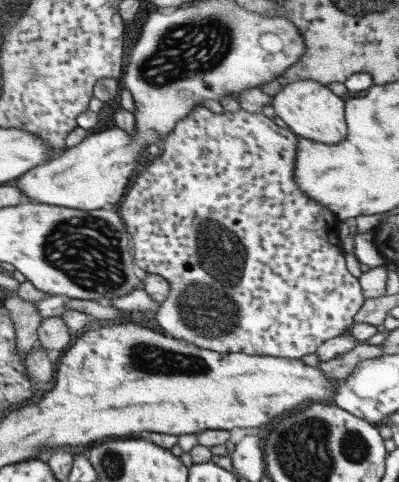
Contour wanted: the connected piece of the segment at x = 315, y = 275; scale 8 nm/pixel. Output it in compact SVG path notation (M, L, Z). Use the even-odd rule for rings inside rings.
M195 106L192 112L180 122L177 123L175 130L167 136L161 152L156 156L155 160L151 165L147 165L147 169L137 177L135 184L126 190L125 197L120 205L117 207L122 217L122 221L125 223L127 231L131 234L134 241L134 262L136 263L139 270L145 271L146 274L157 274L162 278L165 278L170 283L170 292L168 298L160 302L161 307L157 310L156 320L159 325L164 329L165 333L170 338L181 339L188 343L193 343L193 346L201 349L211 349L216 351L218 354L236 354L244 353L247 355L262 355L262 356L273 356L282 357L289 359L300 359L309 355L309 353L315 353L325 341L342 335L342 333L354 323L354 315L360 310L360 307L364 304L364 297L362 294L362 287L360 281L355 278L347 267L345 266L345 254L342 248L341 240L339 239L339 226L342 224L341 221L335 214L333 214L327 207L321 207L317 201L305 197L302 191L298 188L297 182L295 181L294 171L297 157L297 136L290 131L290 129L279 127L273 122L273 119L267 118L263 113L253 113L240 109L237 112L225 111L223 114L215 114L205 106Z

